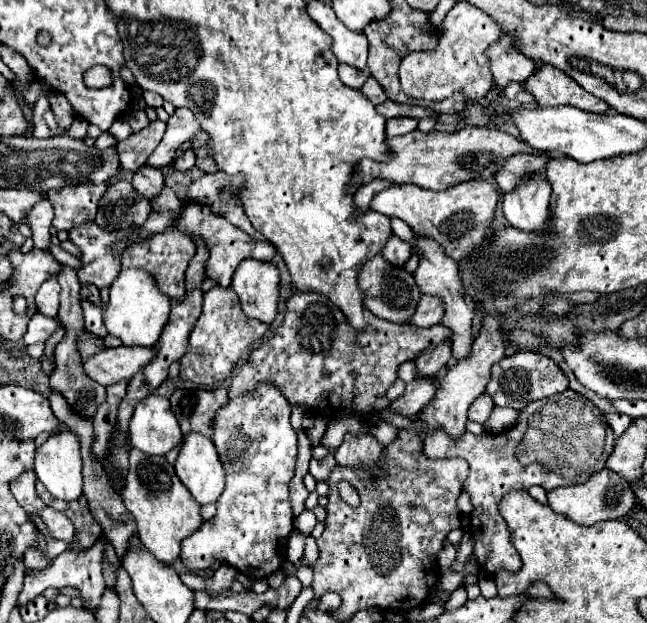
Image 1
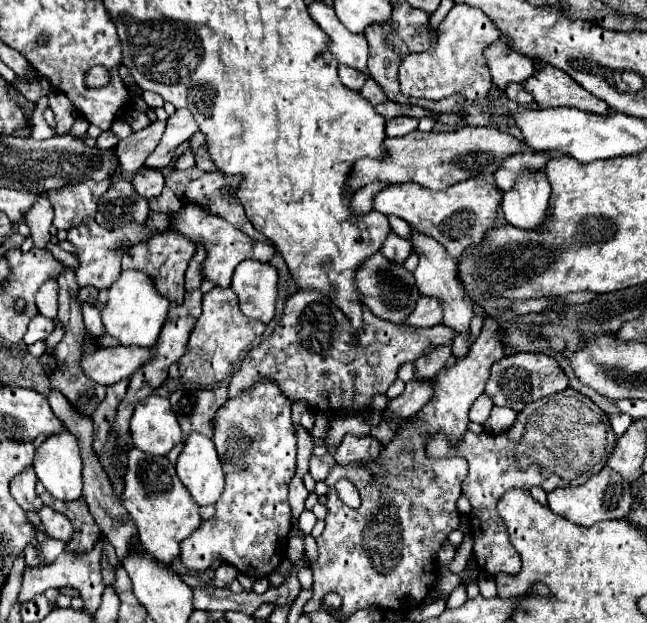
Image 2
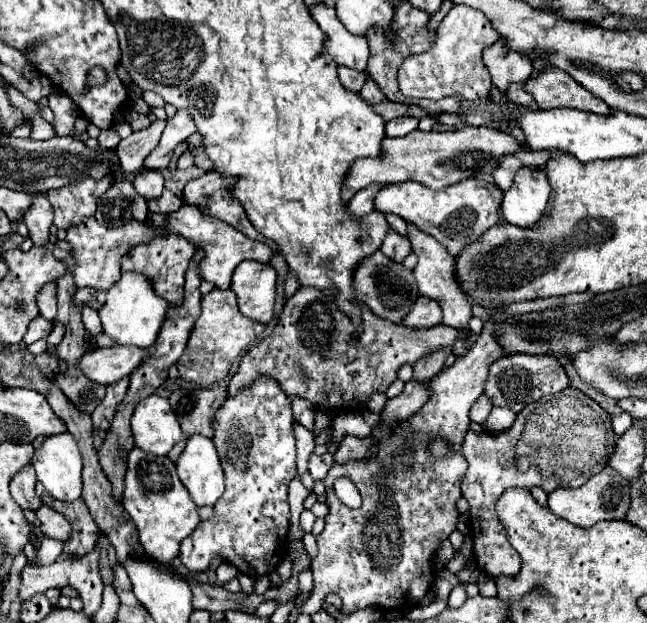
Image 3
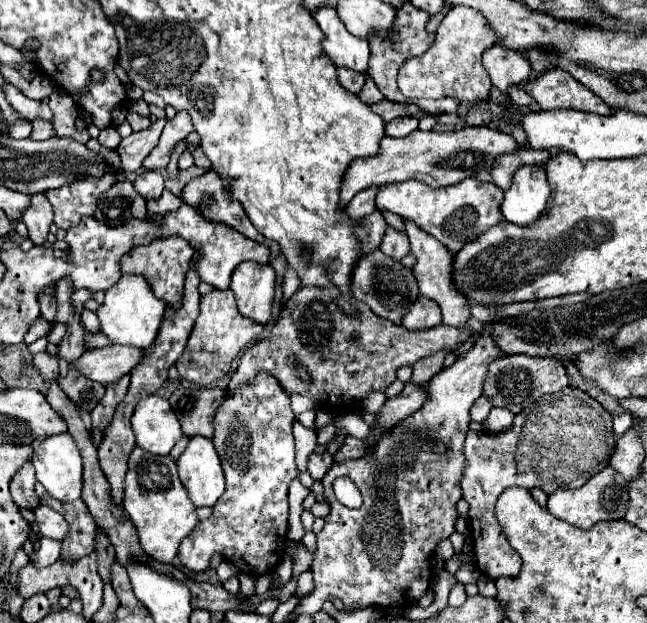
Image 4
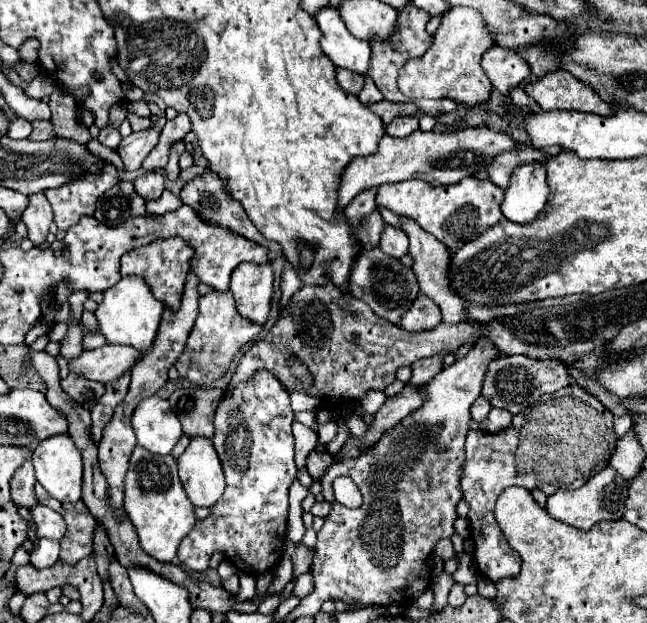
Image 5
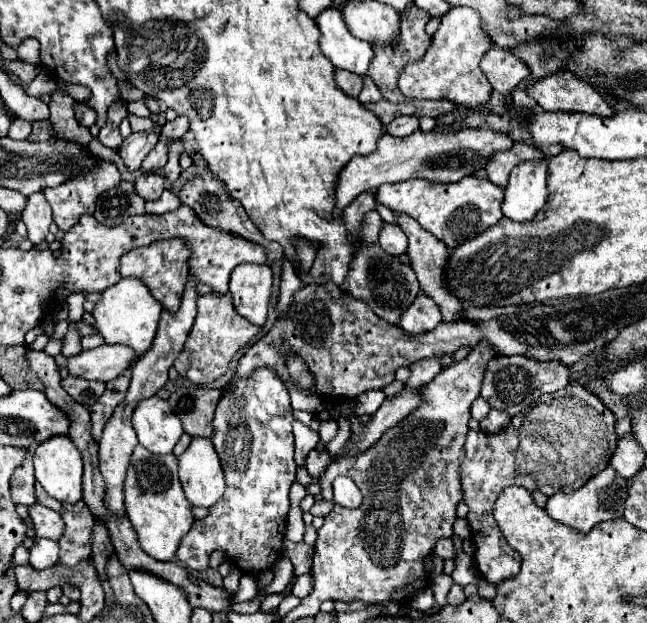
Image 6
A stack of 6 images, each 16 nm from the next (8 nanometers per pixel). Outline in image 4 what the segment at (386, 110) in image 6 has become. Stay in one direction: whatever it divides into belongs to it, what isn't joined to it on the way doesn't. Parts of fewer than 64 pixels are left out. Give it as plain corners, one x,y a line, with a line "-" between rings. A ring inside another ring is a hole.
382,100
380,104
372,104
372,110
376,114
380,114
384,118
384,122
390,122
392,118
398,118
398,116
424,116
426,112
422,112
416,104
396,104
396,102
388,102
388,100

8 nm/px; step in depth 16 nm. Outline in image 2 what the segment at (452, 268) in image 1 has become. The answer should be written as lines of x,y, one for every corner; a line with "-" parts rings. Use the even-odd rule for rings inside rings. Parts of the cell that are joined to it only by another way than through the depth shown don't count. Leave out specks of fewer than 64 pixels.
412,232
412,246
414,246
414,252
420,258
418,268
414,272
416,286
420,288
422,294
436,296
436,298
442,300
442,308
444,308
444,320
442,320
442,324
454,330
452,354
454,354
454,358
464,358
470,352
470,342
472,342
470,320
474,318
474,304
466,296
466,292
464,292
464,288
460,284
458,270
456,270
458,268
456,260
452,260
452,256
448,256
444,252
444,248
440,248
440,244
436,244
436,240
428,240
428,236
416,236
416,232

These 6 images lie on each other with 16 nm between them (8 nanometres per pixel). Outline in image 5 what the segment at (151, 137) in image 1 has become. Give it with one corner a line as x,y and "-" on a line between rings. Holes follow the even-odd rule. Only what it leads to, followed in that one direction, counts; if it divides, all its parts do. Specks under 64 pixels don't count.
165,114
158,118
150,130
132,132
128,138
124,138
118,146
118,154
122,158
122,164
128,172
134,172
142,166
142,160
150,154
150,150
158,144
162,127
166,124

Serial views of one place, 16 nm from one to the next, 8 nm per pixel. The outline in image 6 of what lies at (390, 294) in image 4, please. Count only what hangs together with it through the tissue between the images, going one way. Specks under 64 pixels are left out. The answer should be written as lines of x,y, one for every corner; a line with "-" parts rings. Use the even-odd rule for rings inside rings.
378,244
376,248
364,248
364,252
360,252
356,260
352,260
352,268
348,272
348,280
344,282
344,288
354,298
362,298
374,310
376,316
380,316
382,320
388,320
390,324
400,322
400,316
410,308
410,304
420,292
420,286
412,268
402,264
398,258
382,252

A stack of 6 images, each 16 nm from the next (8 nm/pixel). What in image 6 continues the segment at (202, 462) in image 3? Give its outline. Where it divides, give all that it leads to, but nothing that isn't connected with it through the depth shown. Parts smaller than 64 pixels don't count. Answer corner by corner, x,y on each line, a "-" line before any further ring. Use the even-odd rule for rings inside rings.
192,438
190,446
186,448
186,452
178,458
178,474
180,474
180,482
184,492
188,494
188,500
194,506
214,506
220,496
224,494
224,474
222,474
222,466
218,460
218,454
212,446
212,440
208,438

